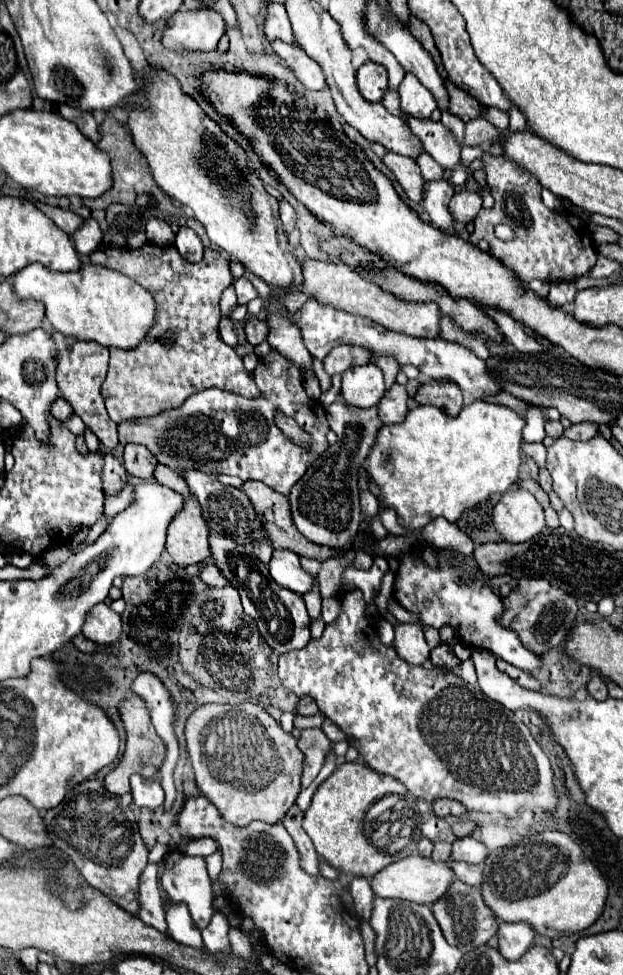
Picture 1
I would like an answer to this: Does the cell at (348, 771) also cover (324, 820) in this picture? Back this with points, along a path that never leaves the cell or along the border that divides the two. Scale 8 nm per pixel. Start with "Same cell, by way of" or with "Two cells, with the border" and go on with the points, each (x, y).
Same cell, by way of (336, 822)

